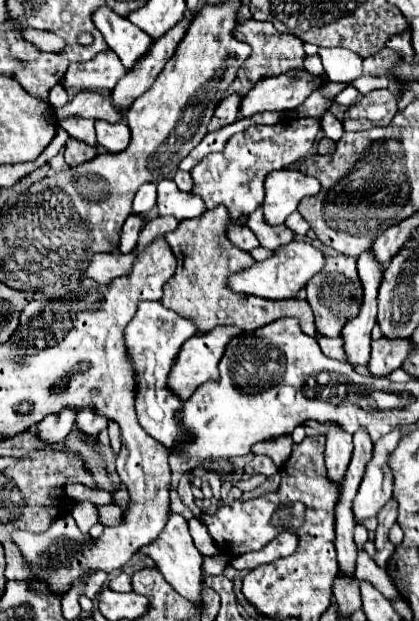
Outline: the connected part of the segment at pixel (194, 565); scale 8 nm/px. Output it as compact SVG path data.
M170 511L170 517L168 517L168 523L164 527L164 531L158 535L158 539L146 547L140 549L140 553L148 555L150 559L154 559L156 563L156 569L164 575L164 579L186 599L190 599L192 603L200 605L202 603L202 581L200 581L200 575L202 575L202 559L204 555L194 547L192 543L192 537L188 533L188 523L182 515L178 513L172 513Z

